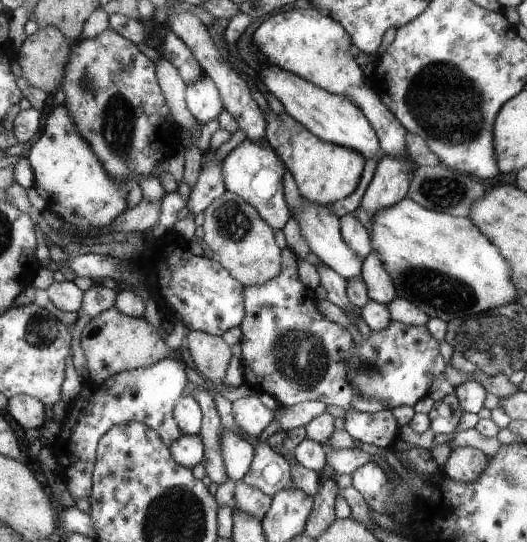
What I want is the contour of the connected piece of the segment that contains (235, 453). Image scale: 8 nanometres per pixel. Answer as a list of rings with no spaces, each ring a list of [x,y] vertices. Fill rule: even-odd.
[[[223,427],[221,431],[221,455],[225,471],[234,482],[241,481],[251,467],[255,448],[249,441],[241,439],[241,435]]]

